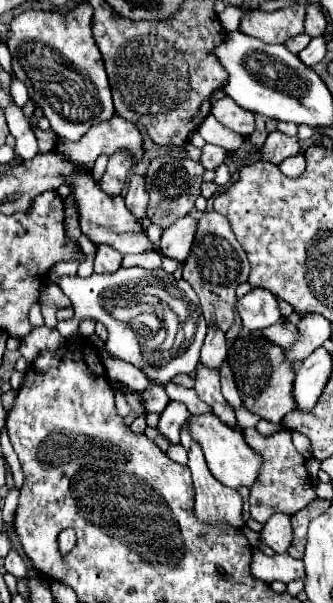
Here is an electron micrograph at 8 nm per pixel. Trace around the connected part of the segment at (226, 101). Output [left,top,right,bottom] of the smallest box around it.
[212,96,256,136]

